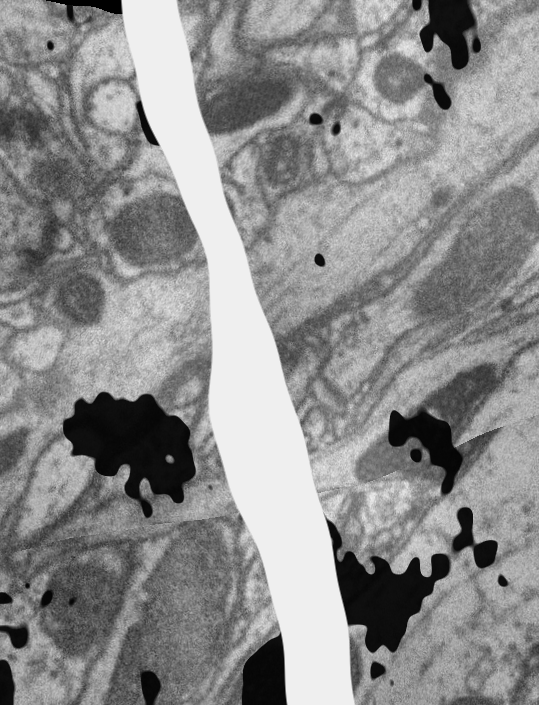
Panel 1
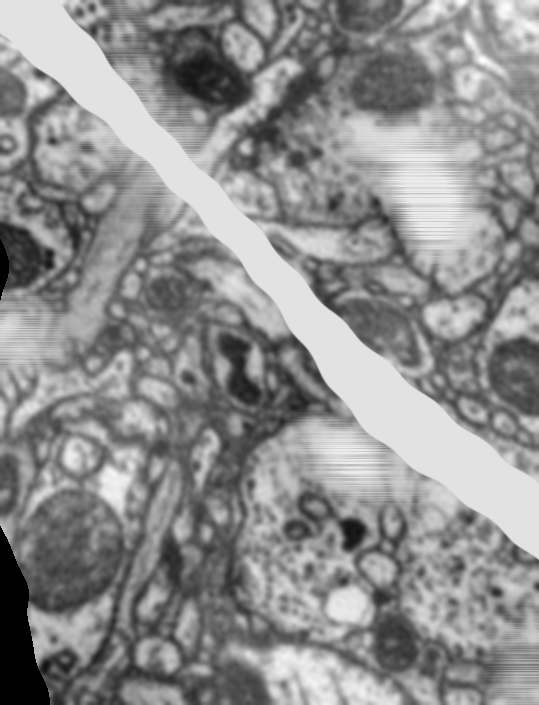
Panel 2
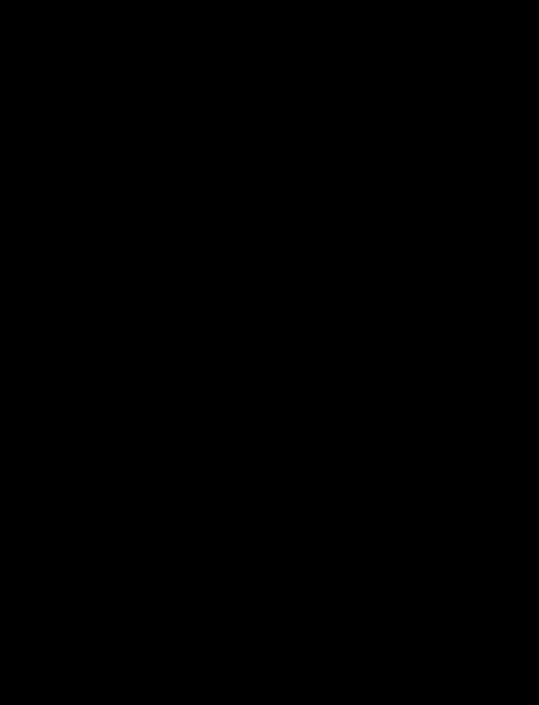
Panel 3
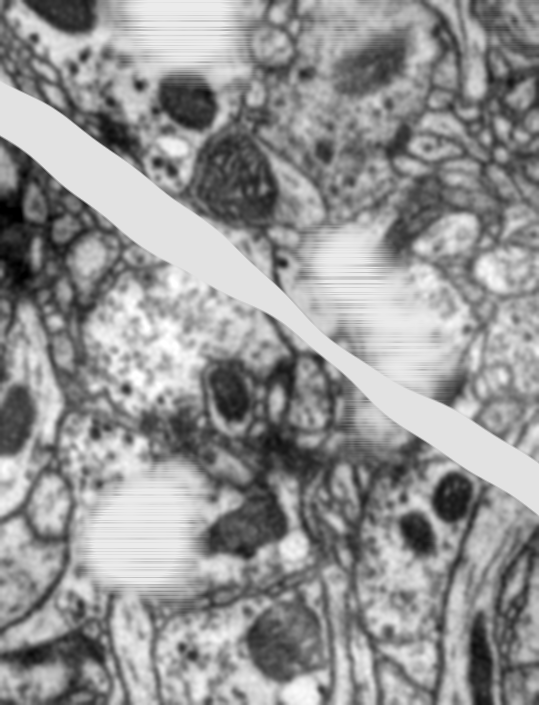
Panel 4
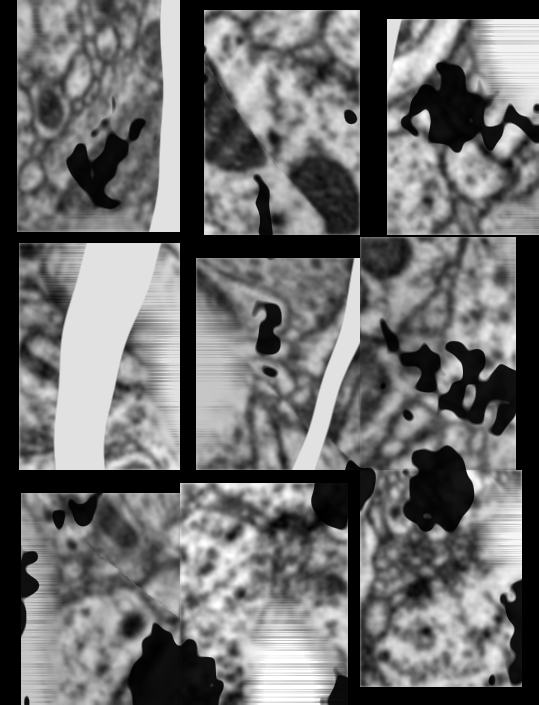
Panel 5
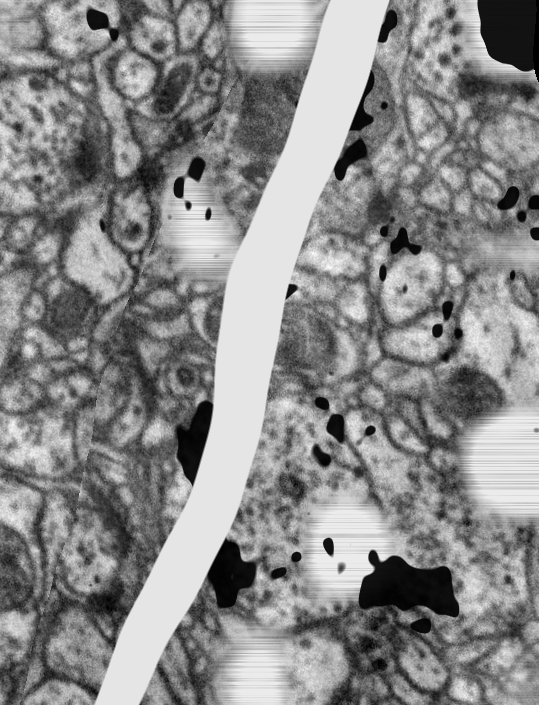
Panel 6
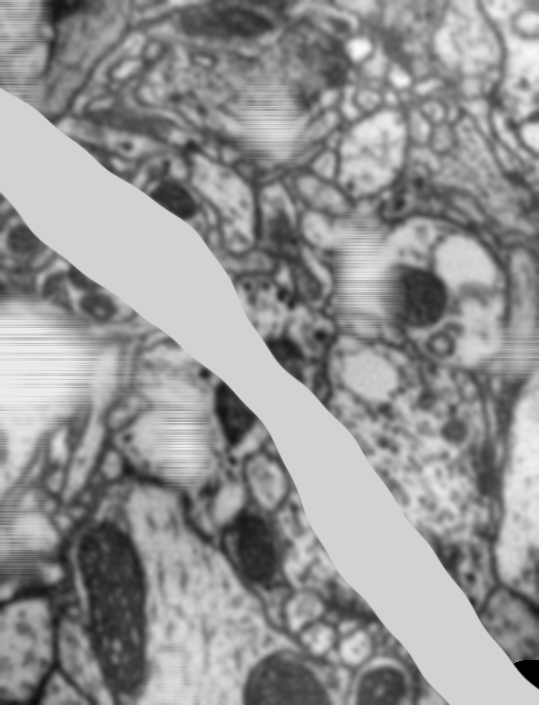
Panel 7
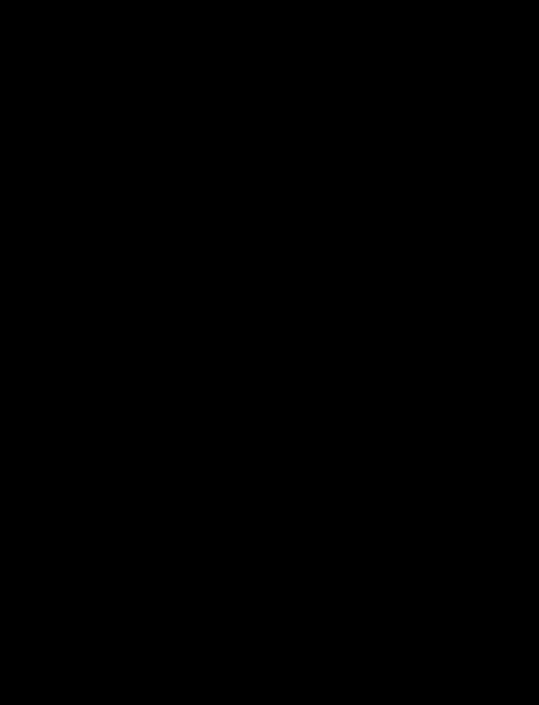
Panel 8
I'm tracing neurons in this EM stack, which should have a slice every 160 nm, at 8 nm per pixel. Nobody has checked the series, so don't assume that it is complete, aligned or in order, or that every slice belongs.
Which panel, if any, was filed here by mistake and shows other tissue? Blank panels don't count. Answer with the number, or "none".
1

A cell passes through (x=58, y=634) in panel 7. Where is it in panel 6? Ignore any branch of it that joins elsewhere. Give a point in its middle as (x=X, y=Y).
(x=75, y=648)

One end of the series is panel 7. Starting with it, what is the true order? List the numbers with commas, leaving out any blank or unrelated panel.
7, 2, 6, 5, 4

